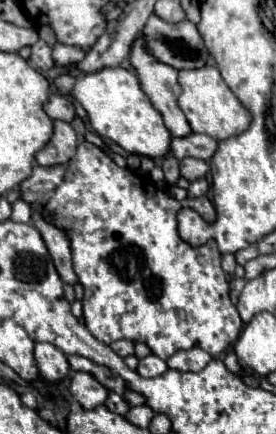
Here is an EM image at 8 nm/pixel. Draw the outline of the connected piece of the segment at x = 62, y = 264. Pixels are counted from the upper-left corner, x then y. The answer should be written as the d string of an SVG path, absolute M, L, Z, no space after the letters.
M42 206L36 208L34 212L34 224L38 228L38 232L42 234L44 242L46 242L46 248L54 260L54 266L56 266L56 272L60 274L60 278L68 284L76 284L78 278L74 274L74 268L72 268L72 254L70 254L70 242L66 238L66 234L54 226L50 226L50 222L46 222L42 216L40 216L40 210Z

